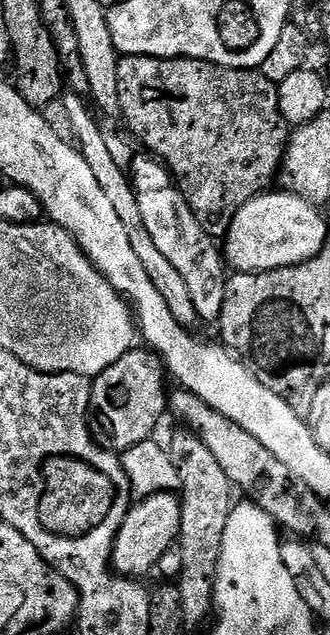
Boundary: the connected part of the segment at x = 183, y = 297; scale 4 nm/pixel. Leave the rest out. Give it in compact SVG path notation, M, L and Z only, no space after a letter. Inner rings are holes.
M66 94L64 96L67 114L71 116L71 129L77 150L81 152L83 161L87 161L87 166L92 170L94 177L99 180L99 189L103 189L103 193L107 193L107 198L110 199L115 214L119 216L119 221L123 221L123 229L127 229L127 238L131 241L131 249L135 249L135 254L138 255L139 262L143 264L143 269L147 269L147 277L151 277L151 285L155 285L155 289L159 289L159 297L163 297L163 301L167 301L167 309L171 309L173 316L182 325L197 323L199 318L191 303L191 294L187 291L186 282L179 277L175 266L171 265L166 257L163 257L162 252L158 250L154 240L147 233L147 229L144 228L130 176L125 169L115 165L110 151L103 142L103 136L100 133L101 124L97 119L93 120L92 113L94 114L94 112L91 110L90 104L84 98L82 99L77 95Z

